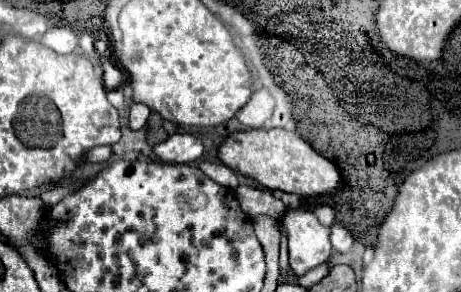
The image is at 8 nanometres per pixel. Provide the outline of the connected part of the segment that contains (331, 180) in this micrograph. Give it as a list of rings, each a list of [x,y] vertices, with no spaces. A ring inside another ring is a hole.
[[[242,130],[230,134],[220,146],[220,160],[232,170],[260,182],[268,190],[292,192],[302,198],[332,194],[342,188],[338,168],[318,154],[300,134],[288,130]]]

